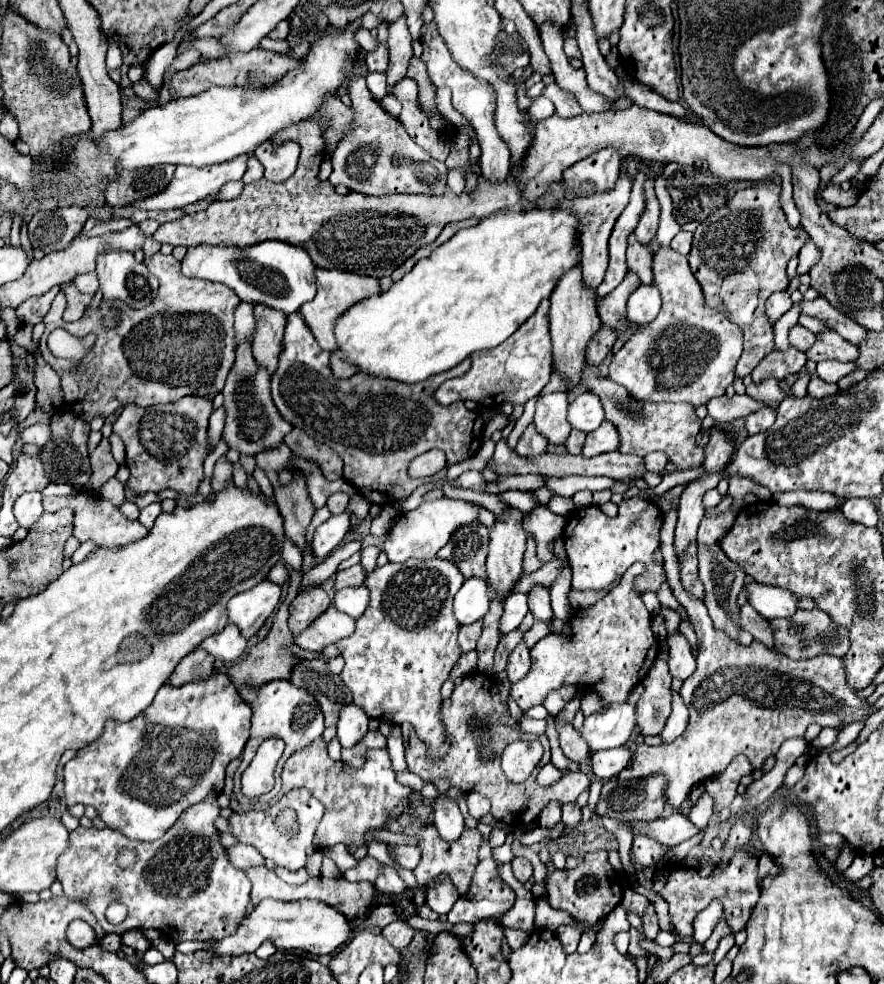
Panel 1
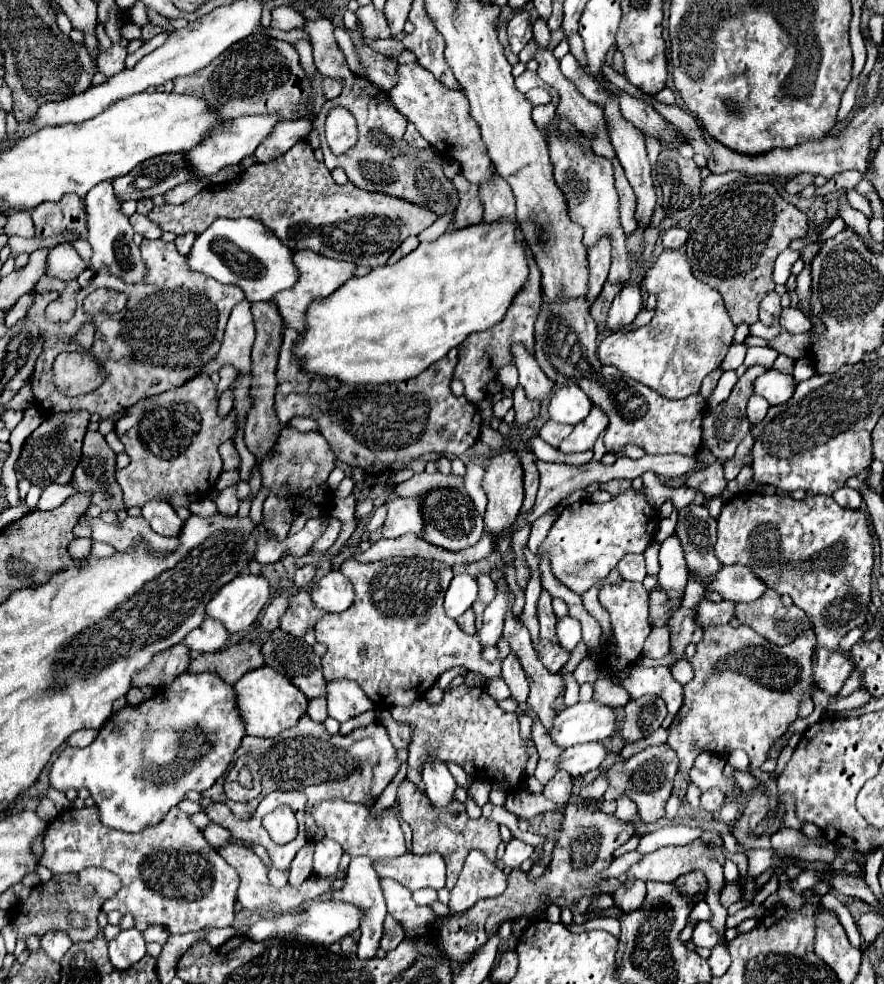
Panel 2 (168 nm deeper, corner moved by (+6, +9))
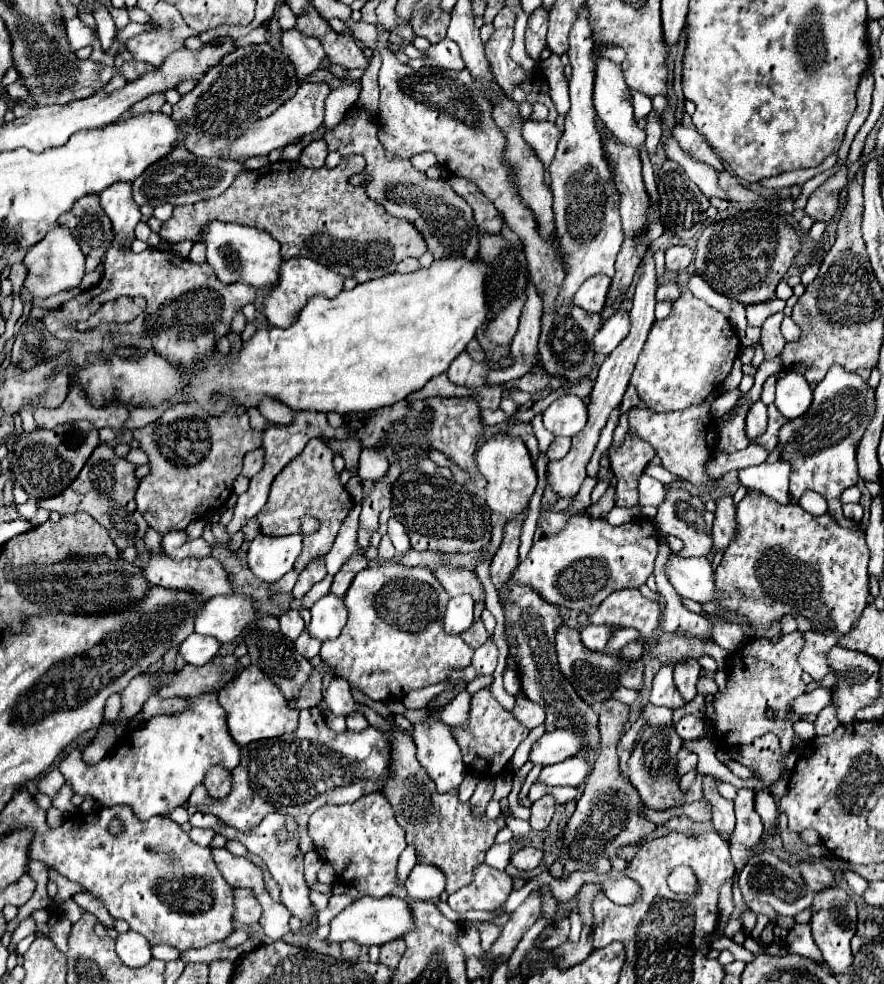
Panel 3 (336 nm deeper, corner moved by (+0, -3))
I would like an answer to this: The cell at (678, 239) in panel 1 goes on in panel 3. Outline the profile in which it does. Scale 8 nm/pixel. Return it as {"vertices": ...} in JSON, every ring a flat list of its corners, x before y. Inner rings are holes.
{"vertices":[[670,247,666,251,666,269,672,273,682,273,694,257,694,251,690,247]]}

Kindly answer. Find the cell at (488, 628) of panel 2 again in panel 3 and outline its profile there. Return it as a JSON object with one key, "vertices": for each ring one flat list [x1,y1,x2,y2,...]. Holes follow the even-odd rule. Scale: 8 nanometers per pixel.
{"vertices":[[488,639,480,649,472,655,472,667,476,669,476,675,492,675,498,661,498,647,492,639]]}

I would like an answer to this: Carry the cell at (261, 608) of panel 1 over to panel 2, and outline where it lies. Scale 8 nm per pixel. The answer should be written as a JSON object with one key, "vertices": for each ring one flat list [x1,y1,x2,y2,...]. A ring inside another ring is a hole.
{"vertices":[[240,575,226,583,206,605,206,615,218,619,230,633,248,629,270,599,270,581,262,575]]}

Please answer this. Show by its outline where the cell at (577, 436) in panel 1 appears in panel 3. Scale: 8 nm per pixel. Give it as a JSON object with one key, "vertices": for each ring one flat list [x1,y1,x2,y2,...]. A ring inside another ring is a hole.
{"vertices":[[556,437,554,441,552,441,552,445,548,447,548,459,550,461,558,461,558,459,562,459,566,453,570,451,570,439,568,437]]}

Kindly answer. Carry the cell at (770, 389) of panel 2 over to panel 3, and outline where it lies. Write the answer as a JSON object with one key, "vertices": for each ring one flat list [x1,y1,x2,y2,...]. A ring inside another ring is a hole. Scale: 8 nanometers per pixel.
{"vertices":[[786,373,776,383,776,407,788,419,804,415,812,405,812,389,800,373]]}

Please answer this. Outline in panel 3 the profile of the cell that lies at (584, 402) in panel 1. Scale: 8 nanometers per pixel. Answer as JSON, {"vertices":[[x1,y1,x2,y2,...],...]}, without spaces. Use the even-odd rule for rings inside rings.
{"vertices":[[562,395,554,399,548,409,542,413,544,427,552,435,564,435,564,437,574,437,582,427,586,425,588,419,588,409,584,401,576,395]]}

